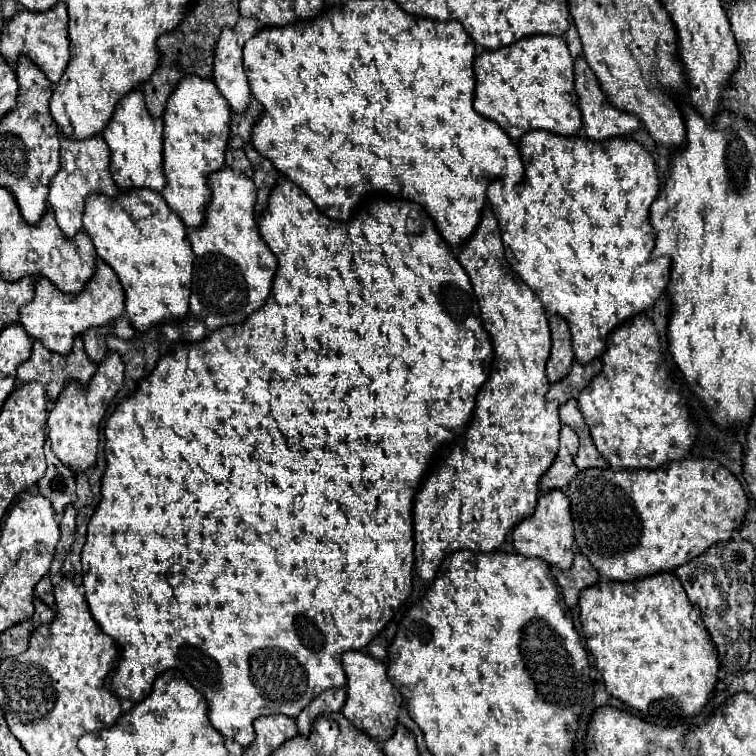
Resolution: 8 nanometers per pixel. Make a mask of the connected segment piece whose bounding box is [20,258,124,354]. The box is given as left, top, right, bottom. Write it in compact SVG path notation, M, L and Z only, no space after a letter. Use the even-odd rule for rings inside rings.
M96 258L96 272L86 282L84 290L78 294L66 294L58 290L52 282L48 282L48 278L38 278L32 302L20 308L20 324L32 338L40 340L46 348L64 354L70 352L74 336L84 334L88 328L104 326L106 322L122 314L124 314L122 284L110 266L102 258Z

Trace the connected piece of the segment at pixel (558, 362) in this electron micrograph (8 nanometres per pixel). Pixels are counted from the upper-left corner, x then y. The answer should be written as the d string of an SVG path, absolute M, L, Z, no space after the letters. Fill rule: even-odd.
M552 314L548 316L548 322L552 330L552 352L546 362L546 376L550 382L556 382L564 378L564 374L568 374L574 362L574 352L572 352L572 340L566 320L558 314Z

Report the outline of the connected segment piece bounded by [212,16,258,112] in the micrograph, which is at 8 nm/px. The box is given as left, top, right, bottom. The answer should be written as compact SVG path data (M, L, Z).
M238 18L234 28L224 28L214 50L214 84L234 112L244 110L250 98L250 84L242 66L242 46L258 30L256 18Z

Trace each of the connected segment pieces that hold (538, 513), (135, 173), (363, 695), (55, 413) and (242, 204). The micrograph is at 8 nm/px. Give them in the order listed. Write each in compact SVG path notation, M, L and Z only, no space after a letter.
M550 490L546 494L540 494L534 514L526 516L514 526L514 548L518 554L528 558L530 556L542 558L548 564L558 564L564 570L568 570L574 560L572 544L574 544L574 526L570 516L570 502L564 490Z
M138 88L130 90L126 96L122 96L120 104L116 104L110 122L102 132L102 138L110 148L110 170L118 188L130 190L140 186L156 192L164 188L166 178L162 172L162 118L148 114L144 96Z
M350 650L342 656L342 666L346 672L346 690L348 698L342 708L342 714L362 732L370 734L376 742L384 742L392 736L392 730L396 726L396 716L402 704L402 694L388 682L386 678L386 664L372 658L370 654L362 650Z
M108 352L106 358L98 364L96 374L88 382L88 386L76 382L68 382L58 396L54 408L48 412L48 430L52 440L52 450L56 456L66 462L66 466L74 472L86 470L96 462L98 452L98 428L106 414L108 404L116 396L116 392L122 388L124 382L124 364L120 362L120 354Z
M224 166L210 174L208 188L212 198L204 208L204 222L190 230L190 244L196 256L190 312L196 314L208 330L216 330L224 324L242 322L252 310L258 310L266 302L276 272L276 256L268 250L254 222L256 186L252 178Z

